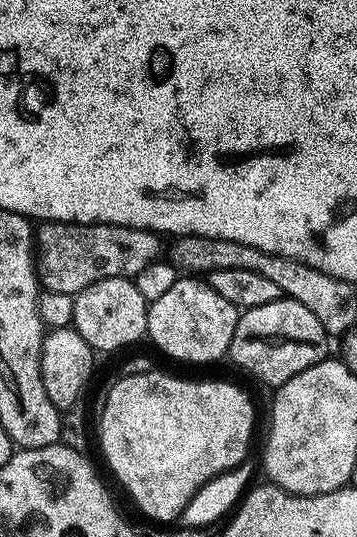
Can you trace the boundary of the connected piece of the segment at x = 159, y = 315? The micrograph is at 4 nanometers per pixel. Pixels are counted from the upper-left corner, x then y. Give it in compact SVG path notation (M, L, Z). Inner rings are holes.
M177 278L174 286L162 298L148 305L147 339L160 352L172 360L185 360L188 364L208 364L211 360L224 360L240 321L240 312L218 290L211 288L204 278Z

